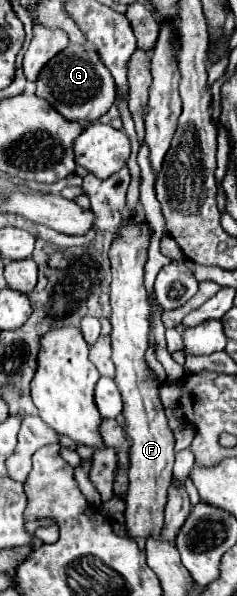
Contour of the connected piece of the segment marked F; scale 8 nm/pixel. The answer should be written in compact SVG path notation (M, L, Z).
M126 220L122 234L110 248L112 264L112 292L110 292L110 340L112 362L116 366L114 382L122 394L124 432L130 438L130 464L128 464L128 492L126 492L126 528L134 536L158 536L162 528L162 510L166 504L166 490L172 480L174 466L174 434L168 428L164 406L158 396L156 376L150 372L144 354L148 350L148 302L144 290L144 262L148 258L150 230L138 226L136 220Z

